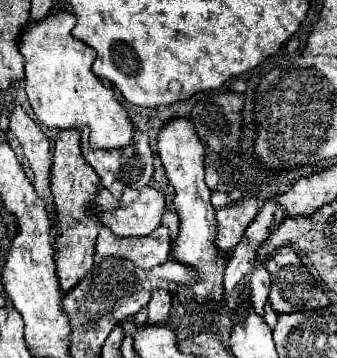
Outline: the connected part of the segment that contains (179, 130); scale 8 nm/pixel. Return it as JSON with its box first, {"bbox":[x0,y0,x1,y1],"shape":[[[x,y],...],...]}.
{"bbox":[157,117,225,305],"shape":[[[175,117],[167,121],[157,137],[157,151],[163,161],[163,167],[167,171],[169,183],[175,187],[175,199],[173,207],[179,213],[181,229],[179,237],[175,239],[173,255],[177,261],[187,263],[195,271],[199,271],[201,279],[193,287],[179,287],[179,301],[183,303],[185,299],[195,299],[199,305],[205,303],[221,303],[223,301],[223,291],[221,291],[221,281],[223,281],[223,269],[225,269],[225,255],[221,249],[215,247],[215,233],[217,233],[217,223],[215,223],[215,211],[211,207],[209,195],[211,191],[207,189],[203,181],[203,159],[205,159],[205,147],[201,145],[193,123],[185,117]]]}

